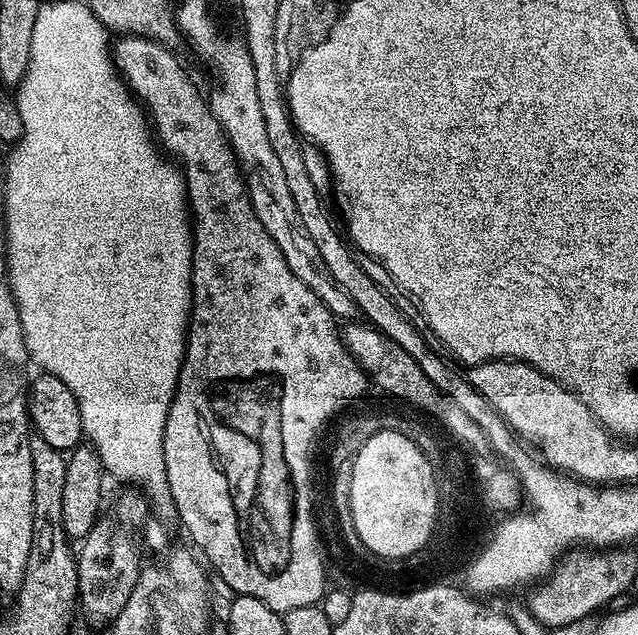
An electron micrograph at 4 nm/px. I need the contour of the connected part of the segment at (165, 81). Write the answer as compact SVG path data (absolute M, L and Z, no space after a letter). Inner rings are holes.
M122 36L117 41L112 46L115 71L128 87L130 94L144 107L157 141L167 151L170 149L175 154L173 157L180 167L180 173L186 184L188 214L192 219L194 259L190 265L192 301L190 320L186 327L186 357L182 360L178 389L174 392L174 399L164 428L164 464L168 476L168 488L176 504L178 522L190 533L191 540L195 542L193 545L197 547L200 554L202 549L201 557L209 563L213 573L222 577L224 584L228 584L228 588L232 588L235 595L252 596L260 600L260 604L268 604L268 608L272 608L280 615L288 613L292 608L319 605L328 587L322 583L322 566L318 566L318 550L314 550L314 534L310 534L310 518L306 518L306 494L298 494L298 490L306 486L306 462L302 462L302 455L318 423L323 422L323 419L326 419L335 407L357 403L362 398L361 394L365 392L366 386L368 387L368 379L364 371L358 367L356 359L346 350L346 345L342 343L340 326L334 315L328 312L328 308L324 308L324 304L320 304L312 288L306 287L301 280L296 280L296 276L292 276L292 272L284 264L284 255L280 253L280 248L276 248L276 240L272 240L272 236L264 232L264 224L260 224L250 203L250 196L246 193L246 184L242 180L238 162L234 159L231 143L227 142L226 133L222 131L216 116L211 114L203 91L201 94L194 87L193 80L186 75L185 68L178 63L177 56L172 54L174 52L169 47L154 41L153 38L141 36Z

